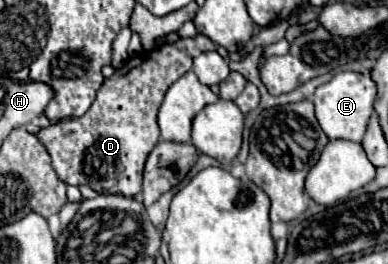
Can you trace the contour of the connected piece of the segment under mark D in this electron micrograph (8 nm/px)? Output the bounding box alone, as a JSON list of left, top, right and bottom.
[36,35,214,197]

